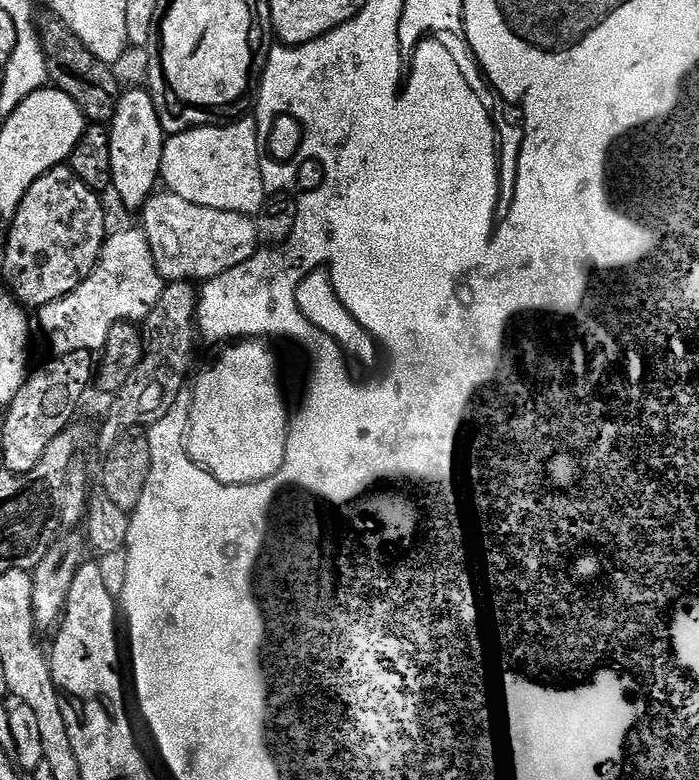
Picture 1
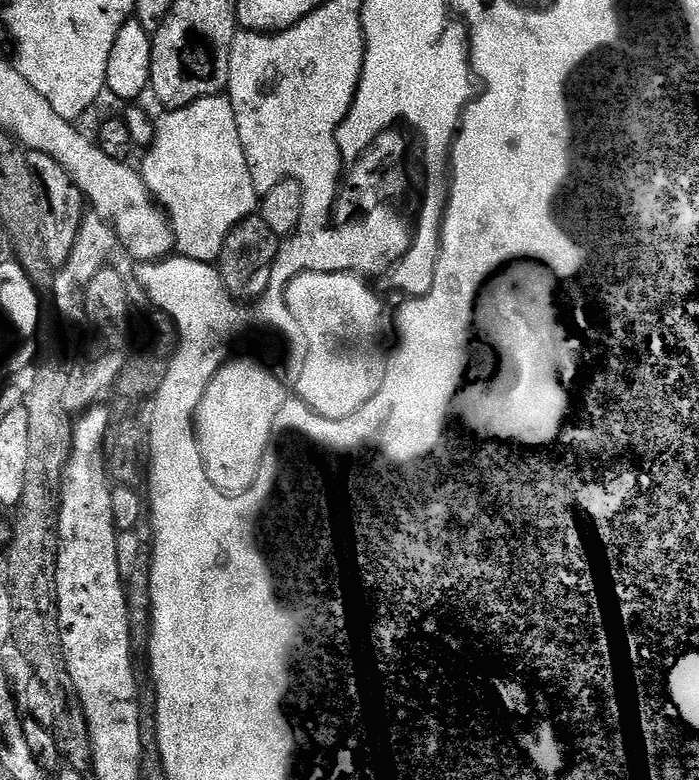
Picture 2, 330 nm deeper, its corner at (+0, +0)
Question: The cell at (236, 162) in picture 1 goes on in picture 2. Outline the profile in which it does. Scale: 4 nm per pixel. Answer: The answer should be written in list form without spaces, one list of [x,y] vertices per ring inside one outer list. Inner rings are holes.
[[[227,95],[207,96],[192,104],[173,107],[155,121],[155,136],[148,157],[138,171],[153,200],[164,209],[171,225],[174,248],[190,259],[213,261],[230,229],[257,211],[258,193],[249,176],[248,163],[238,138],[232,103]]]

